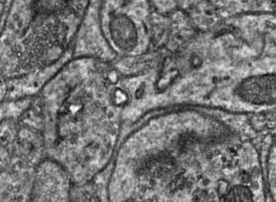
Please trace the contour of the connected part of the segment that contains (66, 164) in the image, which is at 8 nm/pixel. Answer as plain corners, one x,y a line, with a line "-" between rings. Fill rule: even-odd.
94,57
73,58
41,90
44,101
42,135
46,149
46,157
59,163
67,172
73,185
90,182
109,162
119,136
122,120
120,112
122,107
113,103
112,95
115,83
122,76
110,63
100,61
-
71,103
83,105
83,110
77,117
72,117
69,112

